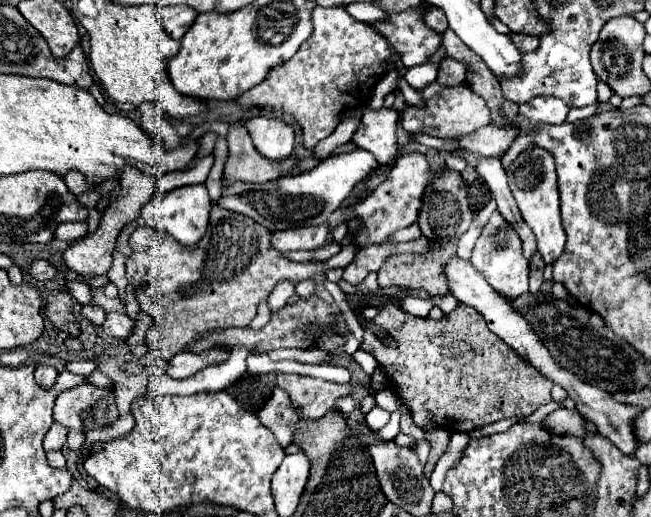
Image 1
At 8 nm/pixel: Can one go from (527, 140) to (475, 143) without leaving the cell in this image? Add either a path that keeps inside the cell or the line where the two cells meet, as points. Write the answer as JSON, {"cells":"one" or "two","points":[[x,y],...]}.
{"cells":"two","points":[[500,159],[508,152],[512,144],[520,136],[520,133]]}

